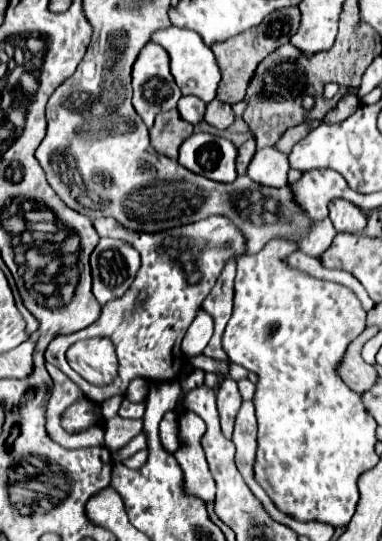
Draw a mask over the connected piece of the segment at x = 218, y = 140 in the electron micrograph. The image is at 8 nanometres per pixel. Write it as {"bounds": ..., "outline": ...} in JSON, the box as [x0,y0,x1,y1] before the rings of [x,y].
{"bounds":[179,131,237,183],"outline":[[[201,131],[187,137],[179,149],[179,161],[183,167],[221,183],[235,181],[235,159],[237,147],[229,139]]]}

